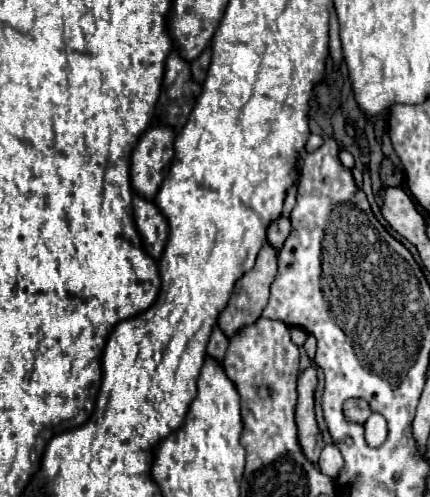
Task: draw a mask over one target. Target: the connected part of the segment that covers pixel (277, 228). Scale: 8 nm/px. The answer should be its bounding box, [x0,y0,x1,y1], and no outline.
[268,217,290,249]

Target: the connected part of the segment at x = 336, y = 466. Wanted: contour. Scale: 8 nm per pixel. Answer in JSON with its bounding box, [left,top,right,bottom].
[318,445,344,479]

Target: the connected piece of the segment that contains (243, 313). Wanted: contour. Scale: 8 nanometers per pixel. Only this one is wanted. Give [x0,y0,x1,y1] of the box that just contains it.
[218,241,278,337]

